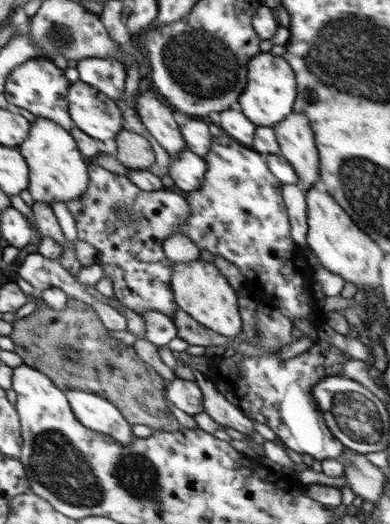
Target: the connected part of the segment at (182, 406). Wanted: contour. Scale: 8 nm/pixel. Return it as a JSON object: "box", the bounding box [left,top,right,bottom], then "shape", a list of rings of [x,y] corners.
{"box":[169,380,205,417],"shape":[[[173,380],[169,386],[169,402],[192,417],[205,412],[203,393],[195,381]]]}

